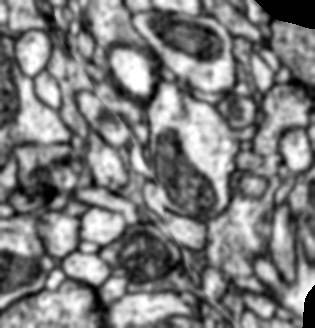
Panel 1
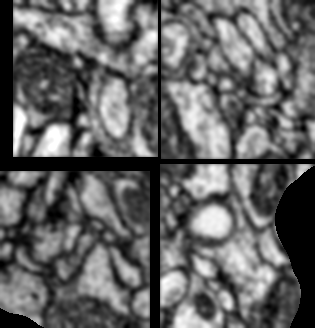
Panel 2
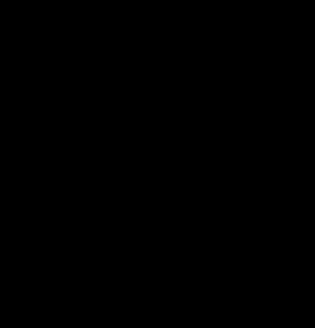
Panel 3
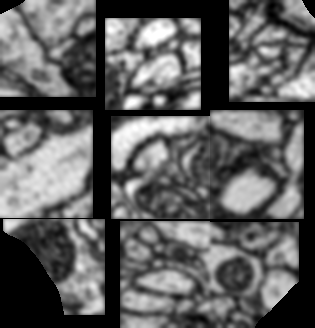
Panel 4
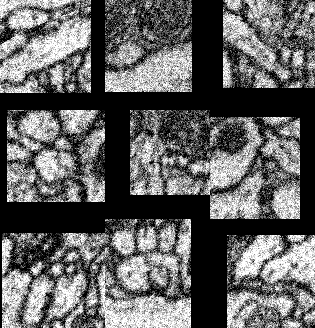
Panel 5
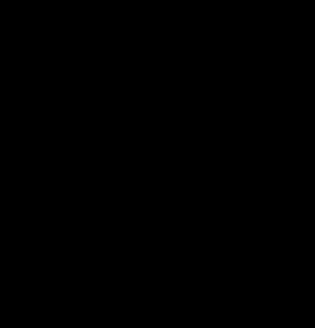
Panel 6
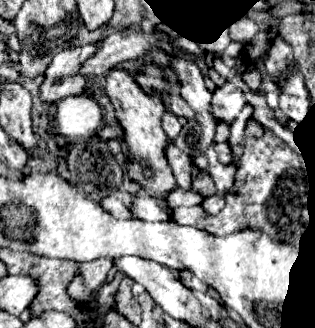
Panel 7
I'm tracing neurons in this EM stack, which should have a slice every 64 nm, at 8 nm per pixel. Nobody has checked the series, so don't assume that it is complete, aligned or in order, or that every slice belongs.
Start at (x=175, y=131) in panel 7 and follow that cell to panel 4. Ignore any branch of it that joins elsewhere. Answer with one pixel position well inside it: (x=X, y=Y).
(x=214, y=266)

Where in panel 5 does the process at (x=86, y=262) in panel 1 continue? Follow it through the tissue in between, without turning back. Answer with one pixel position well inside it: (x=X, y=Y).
(x=55, y=166)

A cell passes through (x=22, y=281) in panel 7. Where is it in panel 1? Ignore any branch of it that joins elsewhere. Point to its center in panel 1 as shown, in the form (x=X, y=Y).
(x=106, y=227)

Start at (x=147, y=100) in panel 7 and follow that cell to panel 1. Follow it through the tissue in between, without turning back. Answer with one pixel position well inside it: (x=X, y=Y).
(x=188, y=161)

